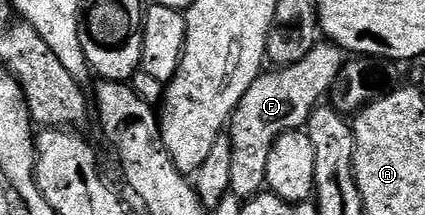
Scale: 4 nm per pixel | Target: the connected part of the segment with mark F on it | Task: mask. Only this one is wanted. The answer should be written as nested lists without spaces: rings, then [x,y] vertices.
[[[331,42],[316,45],[302,62],[277,67],[276,72],[265,71],[242,94],[242,102],[232,112],[230,121],[230,192],[237,198],[260,195],[266,188],[266,161],[278,138],[287,132],[301,131],[321,103],[320,95],[331,93],[332,85],[344,69],[346,56]]]

